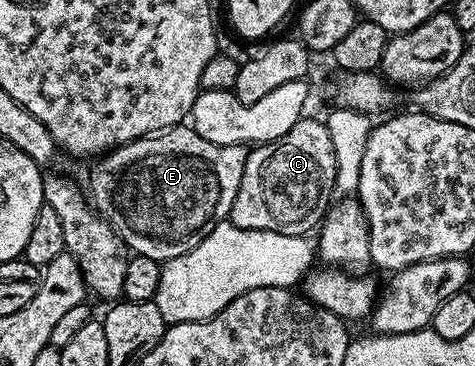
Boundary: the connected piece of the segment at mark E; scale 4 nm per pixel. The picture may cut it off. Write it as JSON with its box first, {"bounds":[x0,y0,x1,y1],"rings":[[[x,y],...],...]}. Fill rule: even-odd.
{"bounds":[85,127,248,263],"rings":[[[176,127],[174,129],[164,129],[162,133],[154,134],[150,137],[142,137],[136,141],[130,141],[127,145],[118,145],[110,153],[102,154],[98,159],[90,162],[91,170],[87,173],[87,185],[85,184],[85,196],[92,209],[104,217],[113,227],[113,231],[123,240],[132,254],[140,253],[149,259],[160,263],[172,261],[174,257],[185,255],[197,247],[213,231],[213,227],[224,224],[230,218],[233,199],[237,199],[237,187],[241,187],[241,175],[245,171],[248,150],[241,145],[218,145],[209,143],[209,139],[201,139],[197,131],[190,127]]]}

